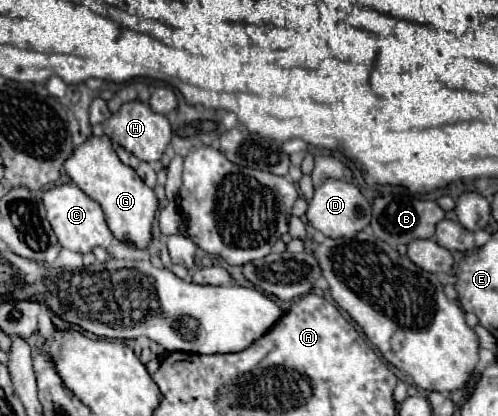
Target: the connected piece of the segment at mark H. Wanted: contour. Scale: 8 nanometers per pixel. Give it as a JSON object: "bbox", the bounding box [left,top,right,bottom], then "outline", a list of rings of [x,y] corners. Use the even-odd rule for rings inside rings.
{"bbox":[101,102,171,162],"outline":[[[127,102],[119,108],[119,112],[115,116],[111,116],[109,120],[105,120],[101,124],[103,134],[113,142],[117,142],[117,146],[125,148],[127,152],[135,154],[141,162],[155,162],[161,158],[165,146],[171,142],[171,126],[169,120],[165,116],[159,116],[155,112],[151,112],[151,108],[147,108],[147,104],[143,102]]]}

